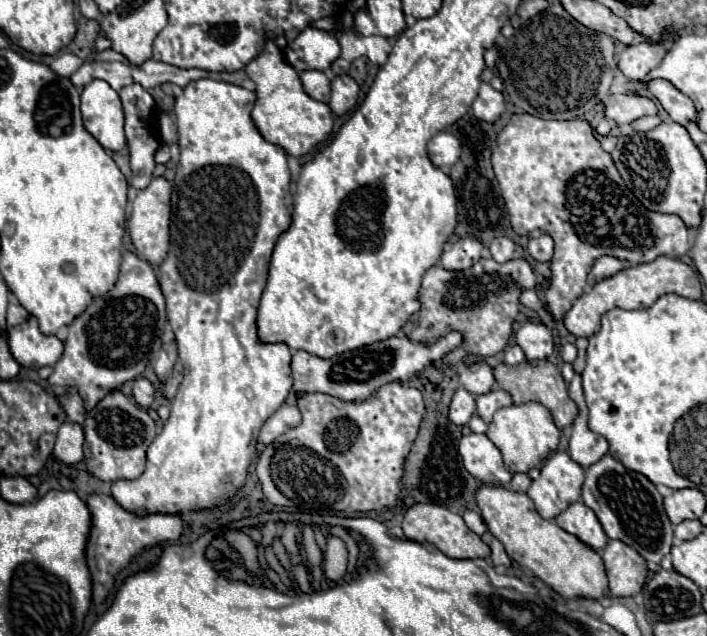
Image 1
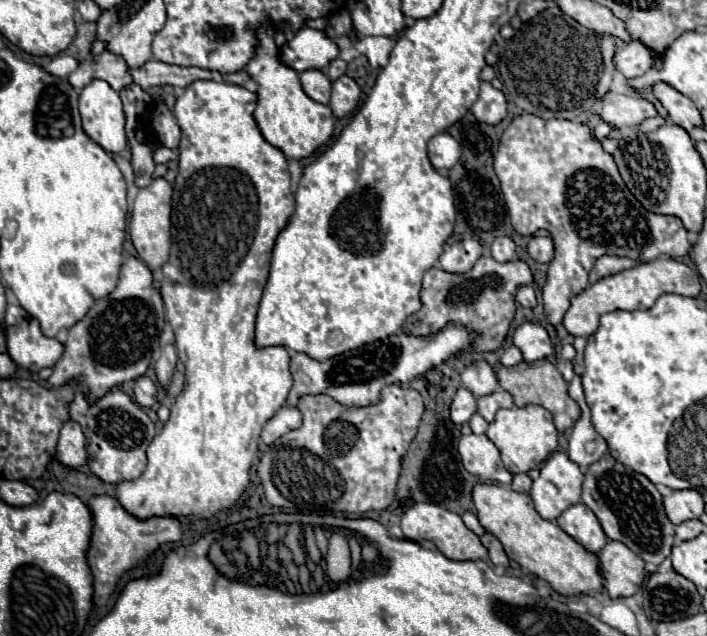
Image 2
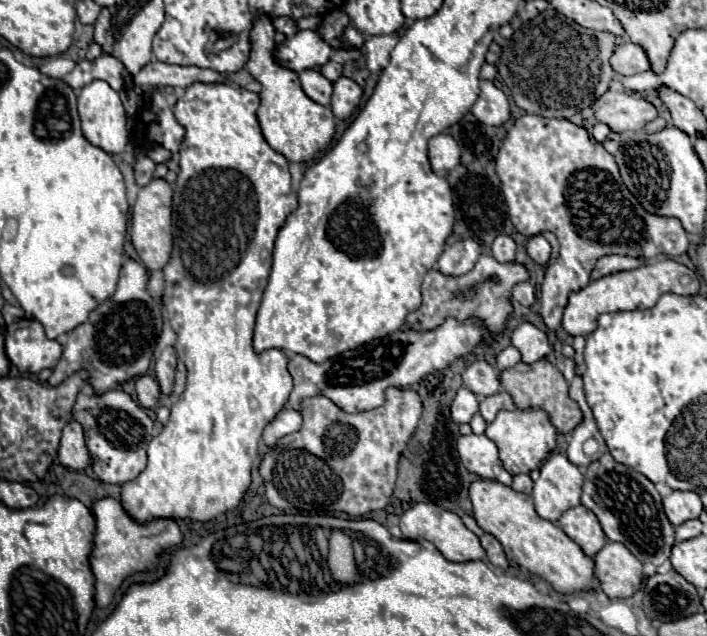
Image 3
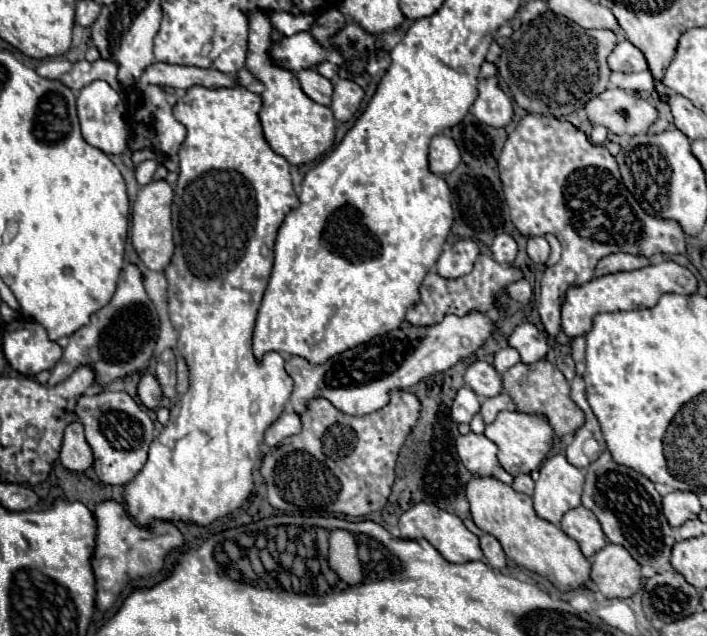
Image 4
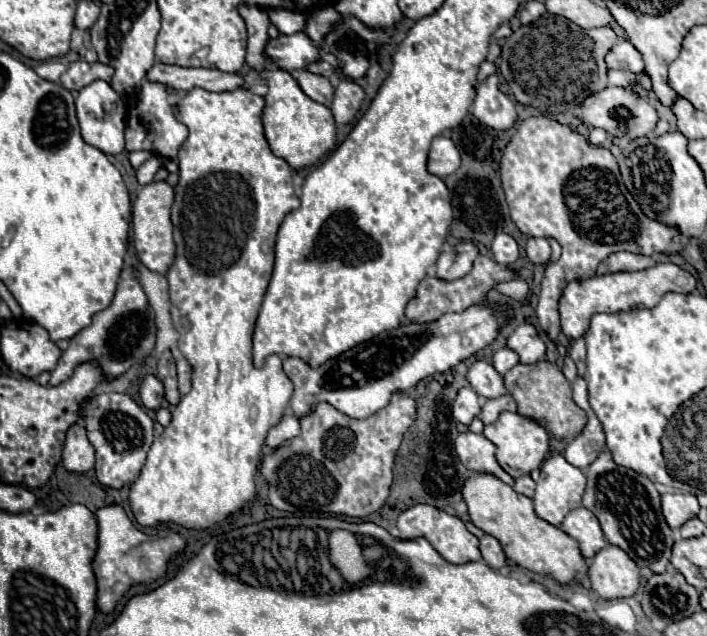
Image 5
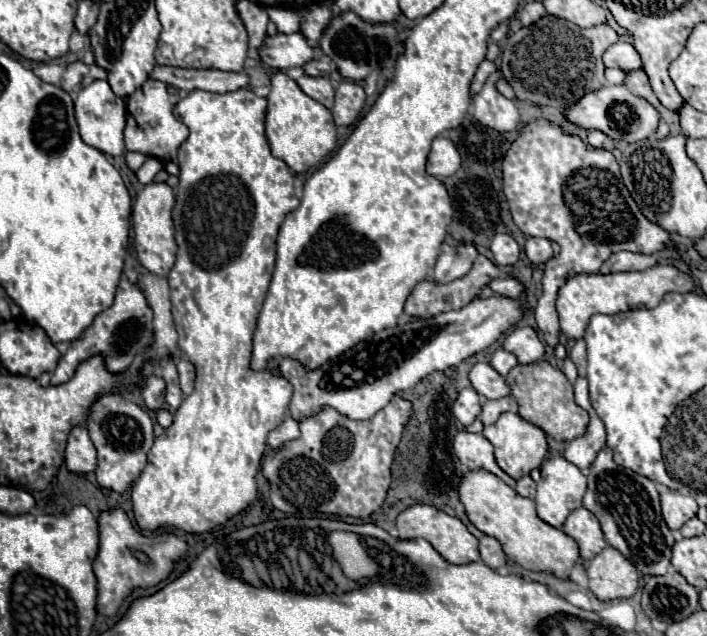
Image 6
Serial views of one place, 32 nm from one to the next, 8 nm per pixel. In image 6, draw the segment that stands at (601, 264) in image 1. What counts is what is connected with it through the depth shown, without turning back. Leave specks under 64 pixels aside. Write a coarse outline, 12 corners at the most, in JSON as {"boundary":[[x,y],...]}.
{"boundary":[[616,252],[602,274],[646,270],[656,266],[652,254]]}

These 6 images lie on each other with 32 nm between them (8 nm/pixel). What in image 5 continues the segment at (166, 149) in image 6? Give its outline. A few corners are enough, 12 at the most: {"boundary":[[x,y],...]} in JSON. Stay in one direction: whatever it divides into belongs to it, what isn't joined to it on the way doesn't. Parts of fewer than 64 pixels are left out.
{"boundary":[[144,82],[126,124],[126,150],[176,160],[188,128],[166,86]]}

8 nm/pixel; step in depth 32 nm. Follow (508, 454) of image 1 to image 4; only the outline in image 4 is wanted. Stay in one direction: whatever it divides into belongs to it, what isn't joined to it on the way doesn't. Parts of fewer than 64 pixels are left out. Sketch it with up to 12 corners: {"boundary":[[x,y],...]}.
{"boundary":[[500,412],[484,436],[516,478],[542,464],[554,432],[544,416]]}

